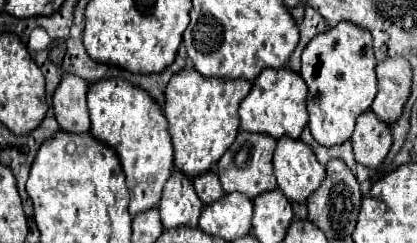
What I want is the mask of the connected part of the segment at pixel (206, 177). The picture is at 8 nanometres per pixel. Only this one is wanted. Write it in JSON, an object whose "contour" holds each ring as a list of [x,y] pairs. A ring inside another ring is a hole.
{"contour":[[[212,170],[196,176],[196,178],[194,178],[194,188],[196,188],[196,194],[200,196],[200,200],[202,200],[204,204],[210,204],[210,202],[218,200],[218,198],[224,194],[222,184],[218,182],[216,172],[212,172]]]}

